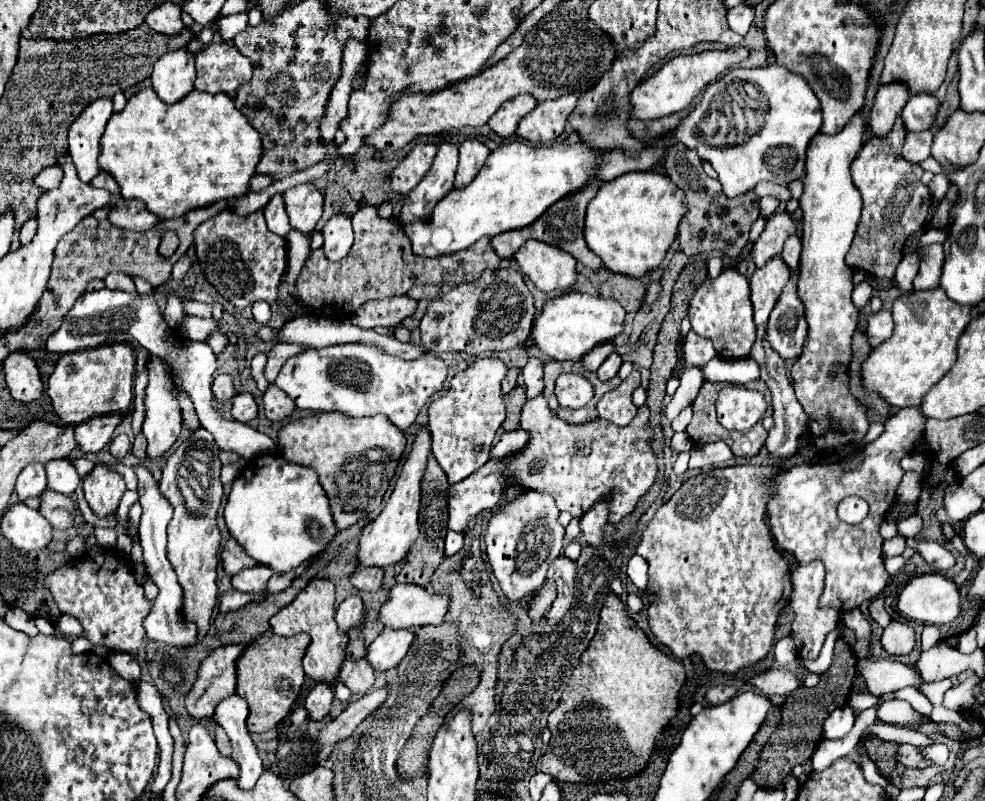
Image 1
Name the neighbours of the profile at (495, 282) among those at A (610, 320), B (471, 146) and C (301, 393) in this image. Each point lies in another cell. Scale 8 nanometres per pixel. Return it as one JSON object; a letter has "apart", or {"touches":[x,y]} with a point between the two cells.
{"A":{"touches":[530,328]},"B":"apart","C":{"touches":[431,353]}}

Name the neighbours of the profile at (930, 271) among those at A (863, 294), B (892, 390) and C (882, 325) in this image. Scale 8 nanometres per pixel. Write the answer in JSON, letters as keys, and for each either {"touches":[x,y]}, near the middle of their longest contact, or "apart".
{"A":"apart","B":{"touches":[926,289]},"C":"apart"}

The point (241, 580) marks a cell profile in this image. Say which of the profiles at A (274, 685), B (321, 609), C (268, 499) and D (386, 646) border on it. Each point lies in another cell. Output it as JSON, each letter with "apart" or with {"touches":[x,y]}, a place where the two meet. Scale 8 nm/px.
{"A":"apart","B":"apart","C":{"touches":[266,566]},"D":"apart"}

